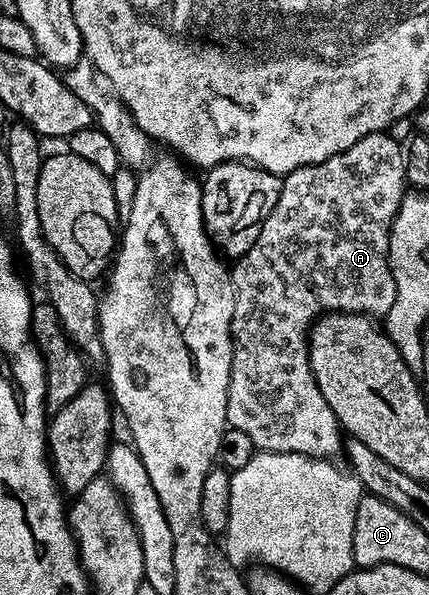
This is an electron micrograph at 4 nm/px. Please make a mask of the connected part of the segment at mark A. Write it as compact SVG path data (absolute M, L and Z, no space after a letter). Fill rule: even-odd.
M380 131L363 137L363 141L355 141L351 149L343 149L343 153L335 153L335 157L327 157L327 161L319 161L315 165L300 167L284 176L279 201L275 201L275 209L263 221L263 229L259 229L259 237L255 237L255 245L247 249L245 255L232 264L233 292L235 293L235 313L233 314L233 364L231 365L231 381L227 393L226 424L234 431L247 433L251 437L257 451L278 451L279 453L299 453L310 455L316 459L332 460L333 455L341 455L343 451L343 432L341 422L331 413L331 405L319 393L319 385L313 376L309 360L309 328L330 311L350 311L356 315L384 317L395 302L395 277L389 264L389 234L393 228L395 217L399 213L399 205L407 194L405 181L405 151L392 139L392 134Z

